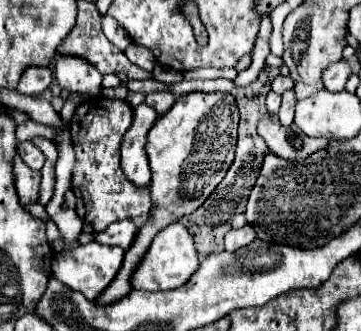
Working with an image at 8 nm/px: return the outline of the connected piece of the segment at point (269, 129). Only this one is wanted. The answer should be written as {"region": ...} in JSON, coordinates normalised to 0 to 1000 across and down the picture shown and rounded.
{"region":[[[737,341],[715,366],[715,408],[737,426],[742,450],[787,480],[848,480],[859,462],[909,438],[909,420],[864,420],[837,408],[825,384],[781,384],[765,341]]]}

